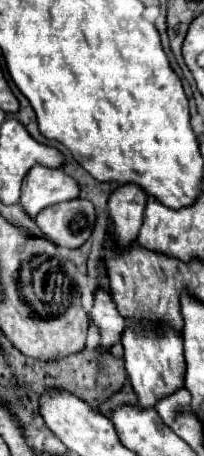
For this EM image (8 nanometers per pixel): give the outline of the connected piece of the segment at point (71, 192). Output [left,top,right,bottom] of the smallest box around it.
[20,166,78,220]

